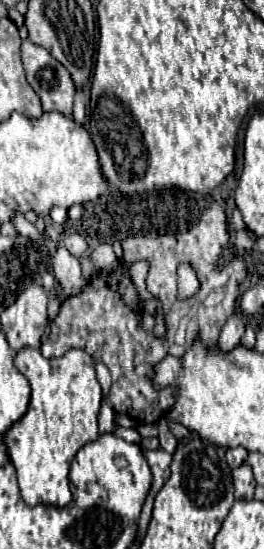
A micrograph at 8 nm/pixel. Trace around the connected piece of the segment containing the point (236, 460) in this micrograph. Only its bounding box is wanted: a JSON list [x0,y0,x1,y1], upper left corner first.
[226,447,248,469]

